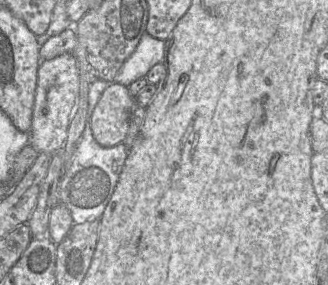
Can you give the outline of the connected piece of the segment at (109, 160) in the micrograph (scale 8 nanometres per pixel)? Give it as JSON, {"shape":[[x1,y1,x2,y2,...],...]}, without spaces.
{"shape":[[102,79,90,84,84,131,71,161,64,167,64,173,58,187,58,200,68,208,75,224,101,218,128,156,129,148,124,143,113,147,102,147,95,141,91,131,91,117,94,108,109,84]]}

